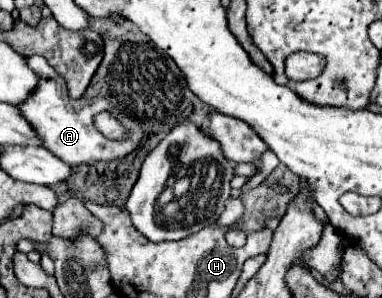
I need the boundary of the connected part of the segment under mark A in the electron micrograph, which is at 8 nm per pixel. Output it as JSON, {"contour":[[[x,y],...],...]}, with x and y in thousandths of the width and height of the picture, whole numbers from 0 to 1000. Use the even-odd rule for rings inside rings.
{"contour":[[[81,188],[65,201],[71,201],[71,221],[81,221],[92,248],[102,248],[102,302],[92,302],[92,315],[81,315],[81,329],[71,329],[60,356],[45,356],[45,369],[71,396],[71,409],[81,409],[81,423],[92,423],[92,436],[102,436],[102,463],[113,463],[113,490],[134,503],[134,517],[144,517],[154,537],[175,544],[181,557],[243,550],[259,537],[301,537],[338,517],[369,477],[374,450],[364,416],[327,389],[306,389],[312,409],[332,430],[338,456],[327,470],[291,470],[259,450],[259,436],[249,436],[243,389],[275,369],[296,376],[291,342],[280,342],[275,329],[191,336],[175,322],[170,268],[113,201],[113,188]]]}

